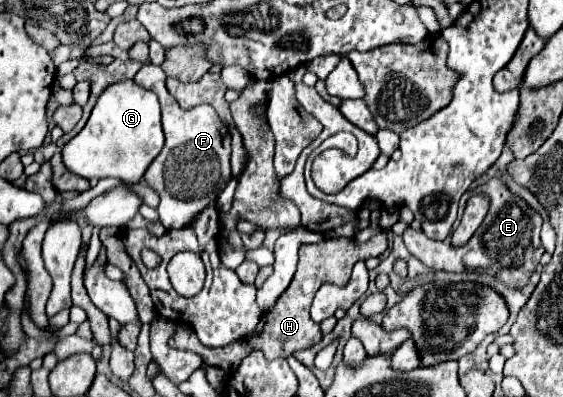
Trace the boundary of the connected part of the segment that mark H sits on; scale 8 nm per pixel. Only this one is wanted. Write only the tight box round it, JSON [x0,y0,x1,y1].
[171,230,387,372]

